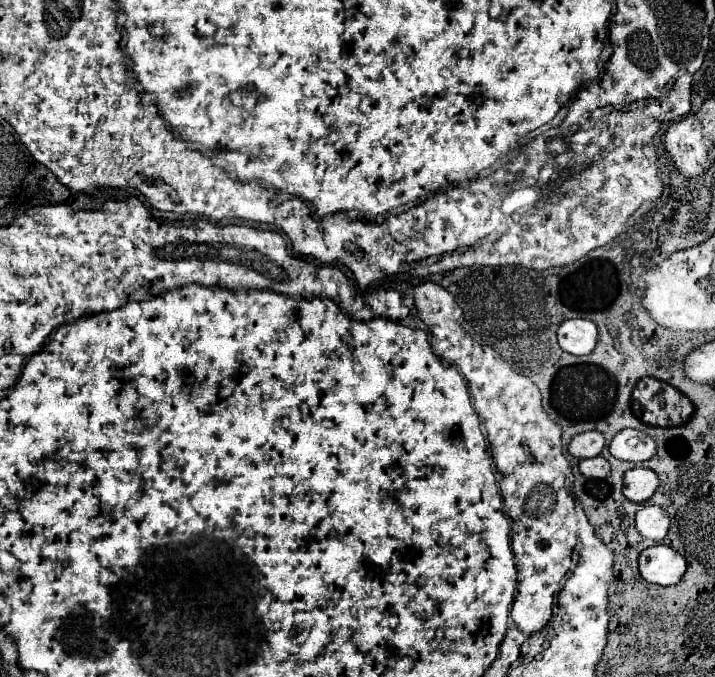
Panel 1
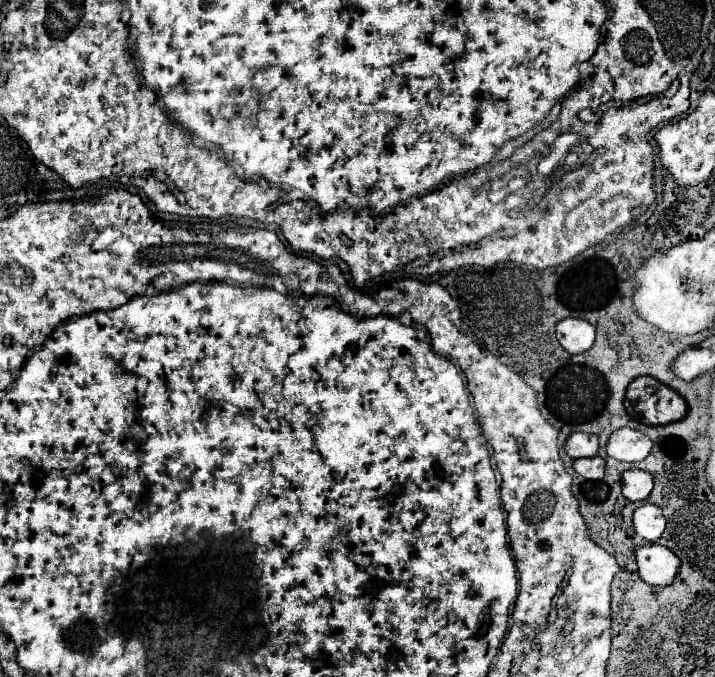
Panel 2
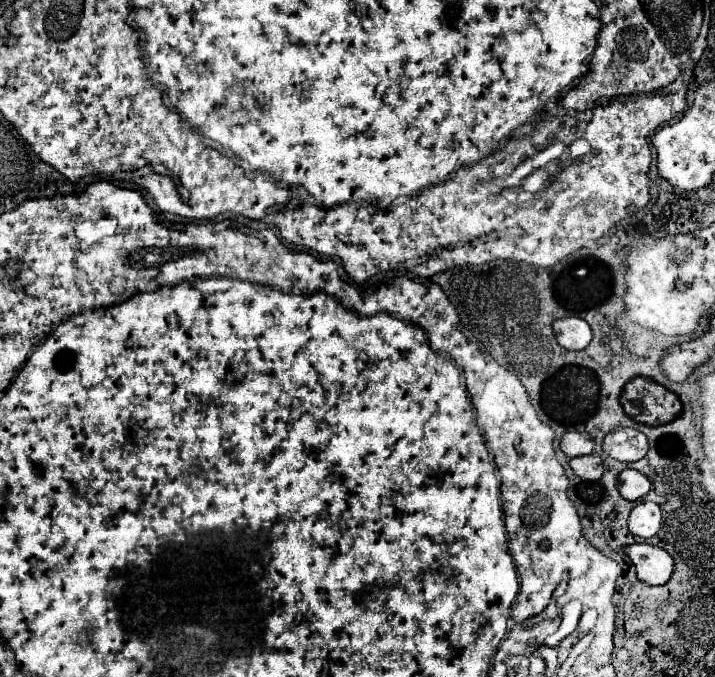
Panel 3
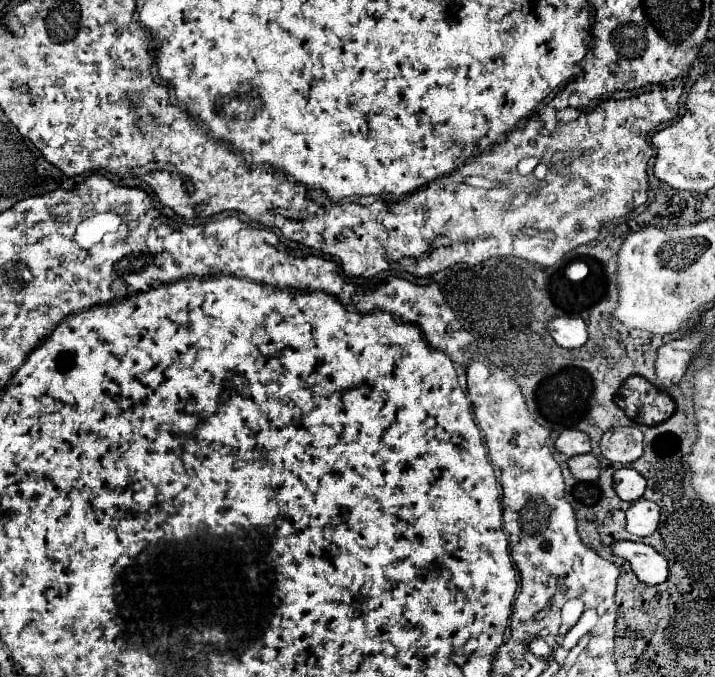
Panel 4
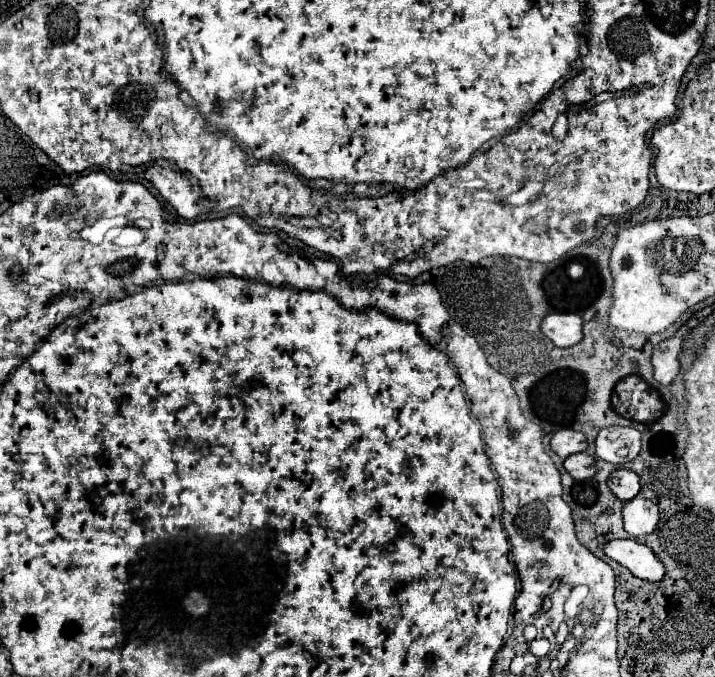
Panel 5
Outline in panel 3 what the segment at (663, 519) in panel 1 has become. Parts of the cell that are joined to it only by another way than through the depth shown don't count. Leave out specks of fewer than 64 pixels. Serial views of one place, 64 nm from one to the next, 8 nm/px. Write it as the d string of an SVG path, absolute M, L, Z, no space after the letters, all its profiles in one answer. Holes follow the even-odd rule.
M640 502L632 508L628 528L640 538L652 538L662 528L662 512L654 502Z

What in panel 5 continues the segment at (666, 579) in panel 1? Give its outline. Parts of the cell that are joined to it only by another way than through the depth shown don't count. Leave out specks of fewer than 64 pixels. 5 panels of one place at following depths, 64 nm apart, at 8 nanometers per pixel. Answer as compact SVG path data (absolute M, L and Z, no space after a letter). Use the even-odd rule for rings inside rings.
M610 540L604 546L608 558L626 566L634 576L646 582L660 582L664 578L664 564L650 546L636 540Z

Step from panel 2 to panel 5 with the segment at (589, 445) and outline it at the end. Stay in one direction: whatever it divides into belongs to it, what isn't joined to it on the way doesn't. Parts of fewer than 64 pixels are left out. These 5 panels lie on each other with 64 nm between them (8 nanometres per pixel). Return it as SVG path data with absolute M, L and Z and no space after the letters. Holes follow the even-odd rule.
M558 430L554 436L552 436L552 442L550 442L552 450L560 456L560 458L568 458L570 454L578 454L578 452L584 452L588 448L586 444L586 436L582 432L576 432L576 430Z

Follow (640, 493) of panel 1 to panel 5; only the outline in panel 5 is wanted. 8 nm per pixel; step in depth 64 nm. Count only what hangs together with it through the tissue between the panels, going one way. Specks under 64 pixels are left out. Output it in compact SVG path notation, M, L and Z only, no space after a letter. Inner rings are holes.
M620 468L620 470L614 470L610 474L608 486L616 494L616 498L626 502L626 500L632 500L632 498L638 496L638 492L640 492L640 476L636 472L632 472L632 470Z

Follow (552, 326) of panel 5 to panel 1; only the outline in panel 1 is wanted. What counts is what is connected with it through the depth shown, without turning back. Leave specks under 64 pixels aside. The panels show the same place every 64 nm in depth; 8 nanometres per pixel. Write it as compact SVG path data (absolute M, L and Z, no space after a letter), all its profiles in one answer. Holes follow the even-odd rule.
M582 318L564 320L558 328L558 342L560 342L562 350L566 350L574 356L590 354L598 342L596 324L582 320Z

